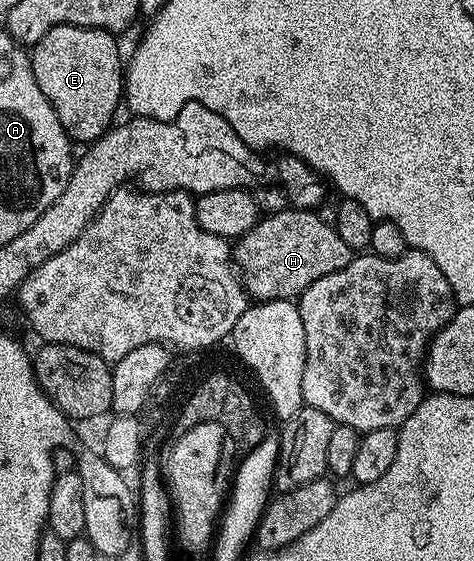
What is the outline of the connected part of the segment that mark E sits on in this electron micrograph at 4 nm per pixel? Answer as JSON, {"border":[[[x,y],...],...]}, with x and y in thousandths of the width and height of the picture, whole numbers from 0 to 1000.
{"border":[[[122,46],[63,84],[70,135],[78,135],[78,157],[95,164],[95,178],[112,185],[120,214],[137,228],[152,255],[203,253],[234,230],[245,216],[243,201],[262,180],[259,143],[264,103],[251,98],[245,62],[228,53],[198,53],[177,46]]]}

